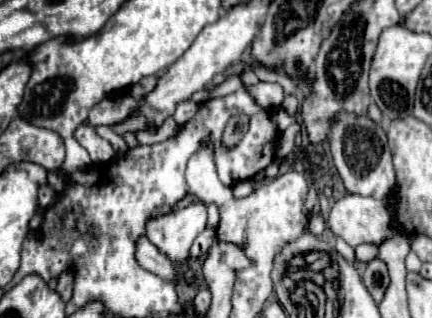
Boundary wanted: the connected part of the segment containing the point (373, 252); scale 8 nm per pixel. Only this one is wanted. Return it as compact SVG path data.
M359 245L355 247L355 255L357 255L357 261L371 261L379 255L379 245Z

